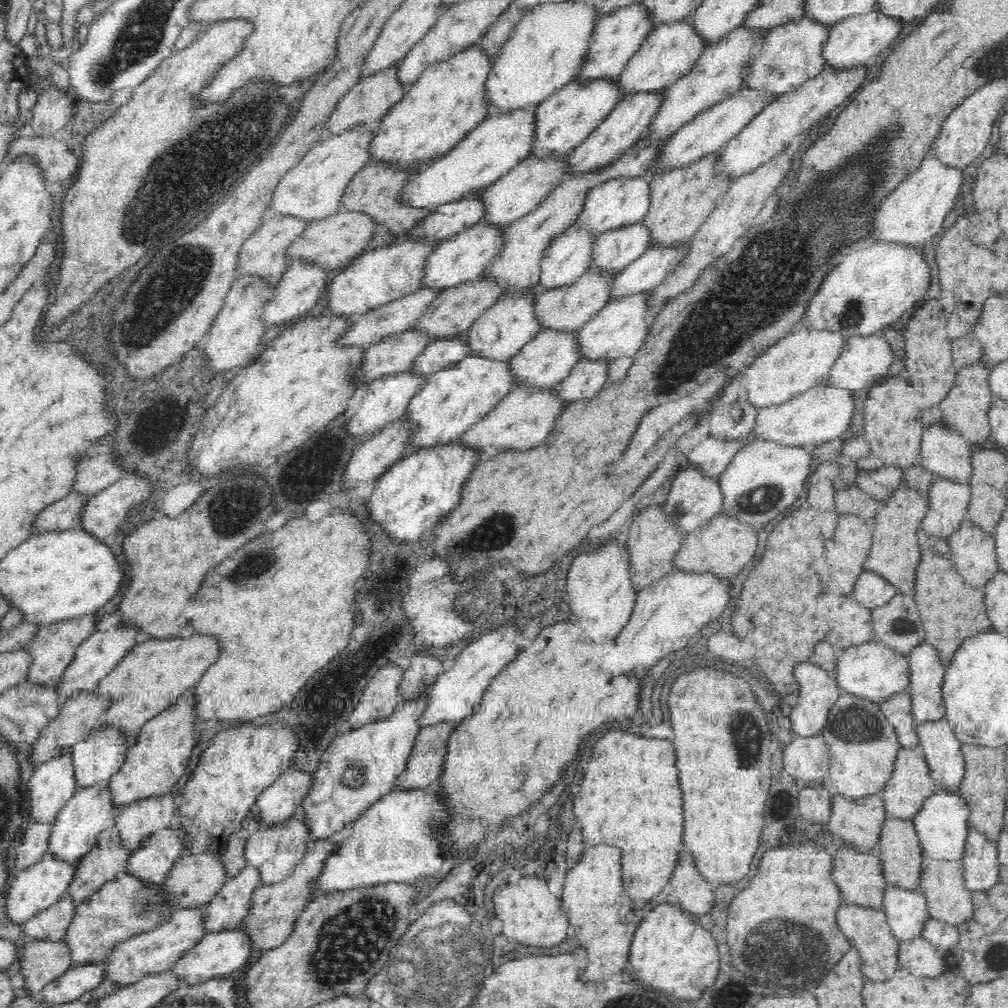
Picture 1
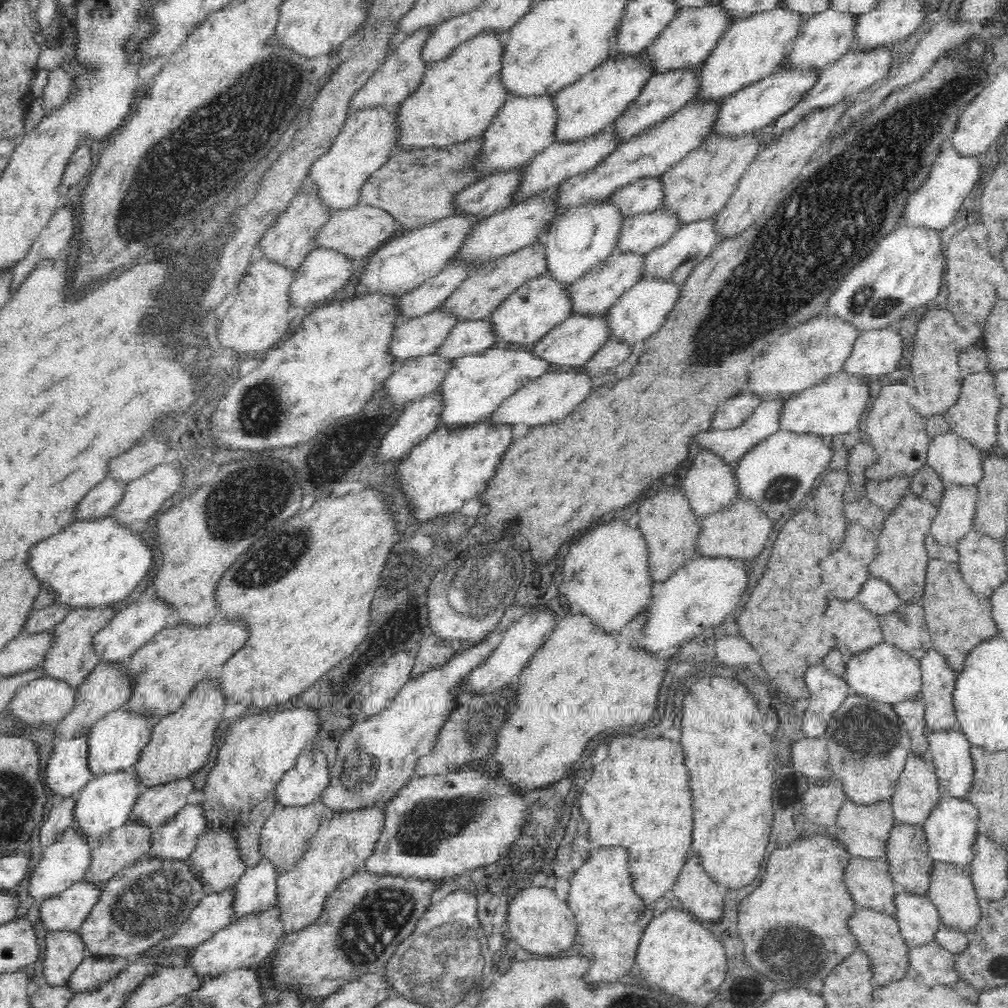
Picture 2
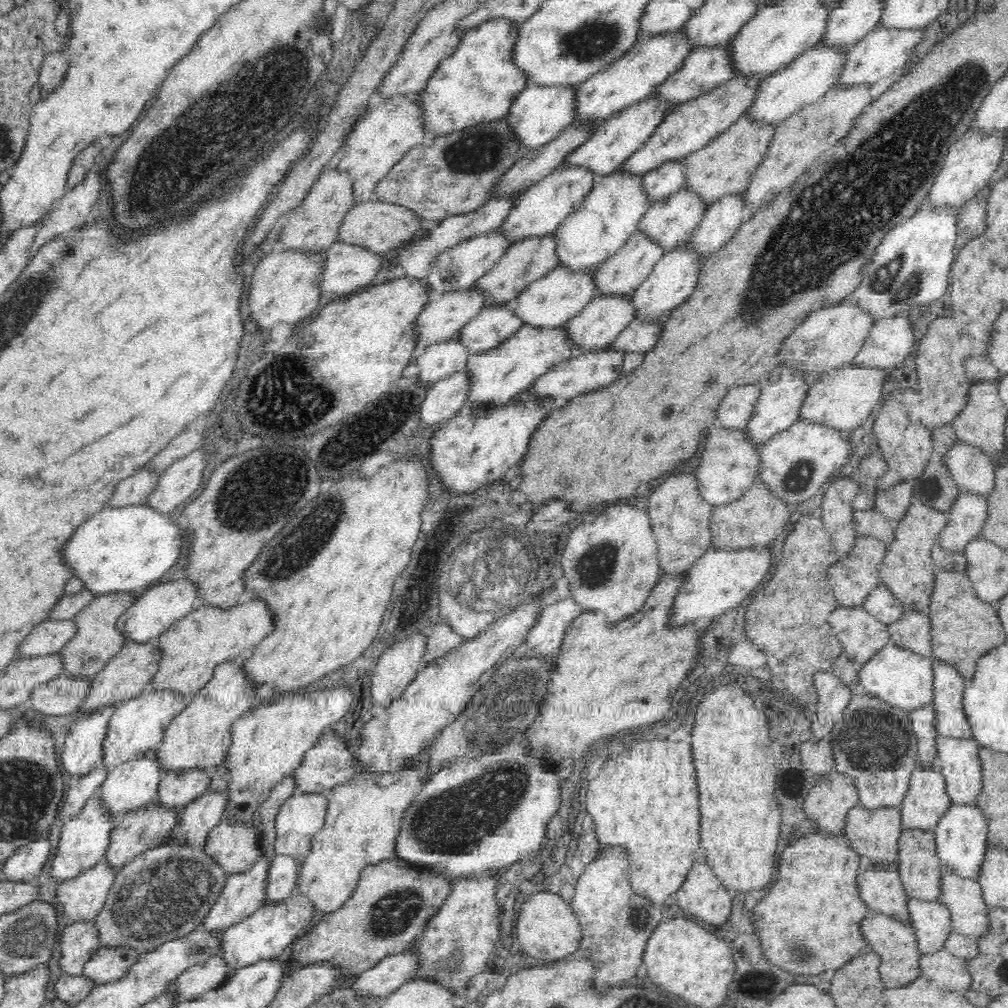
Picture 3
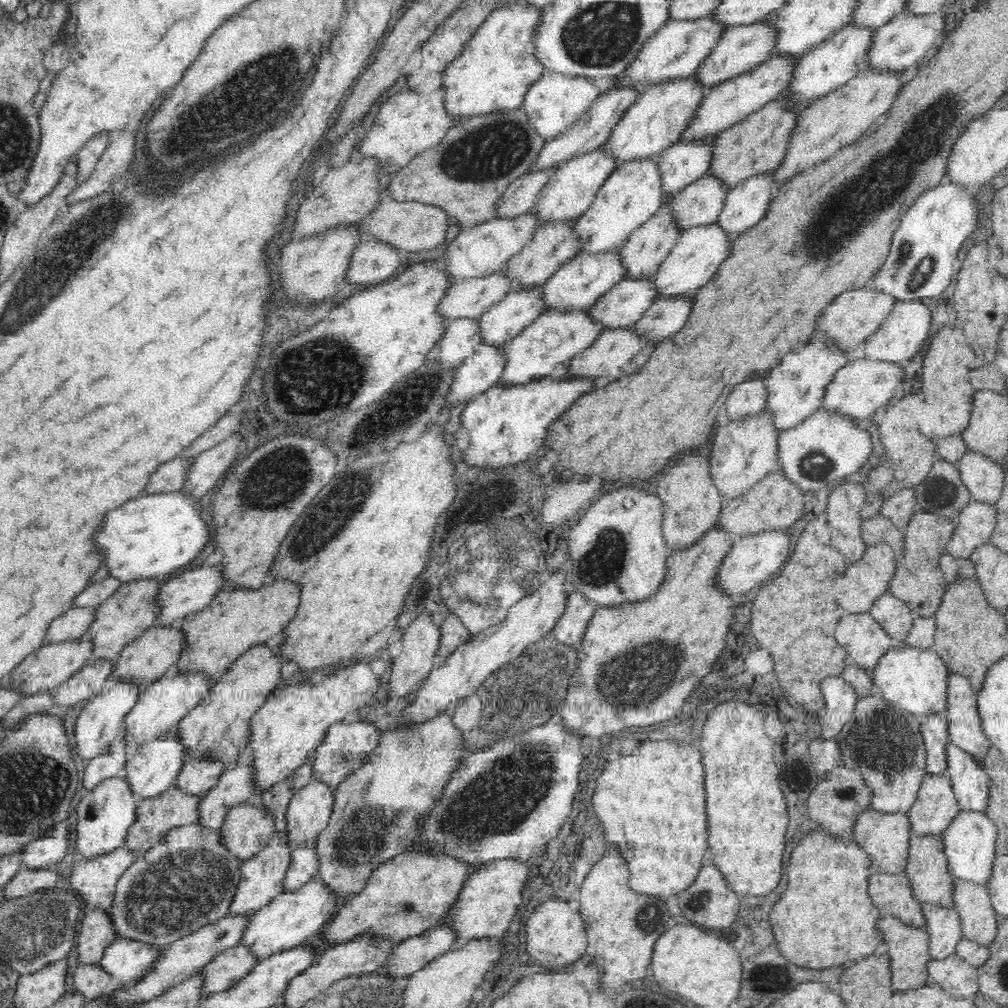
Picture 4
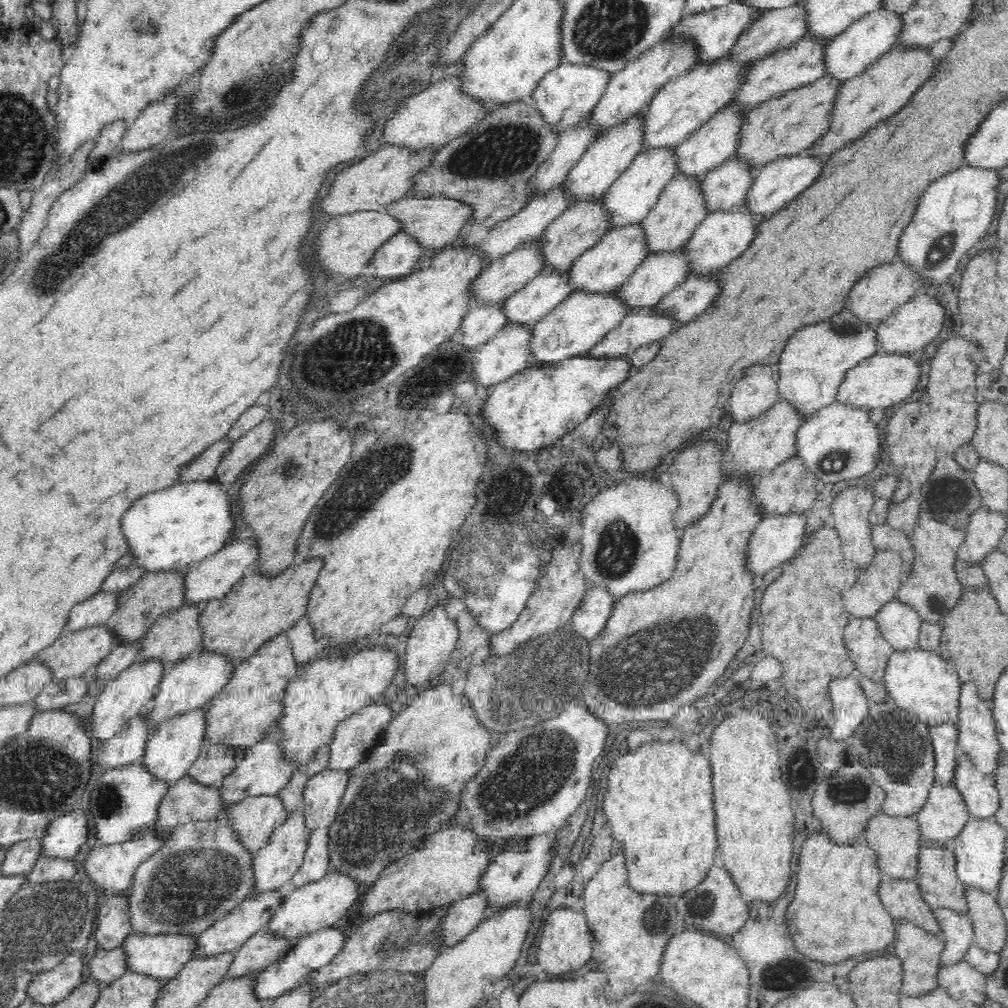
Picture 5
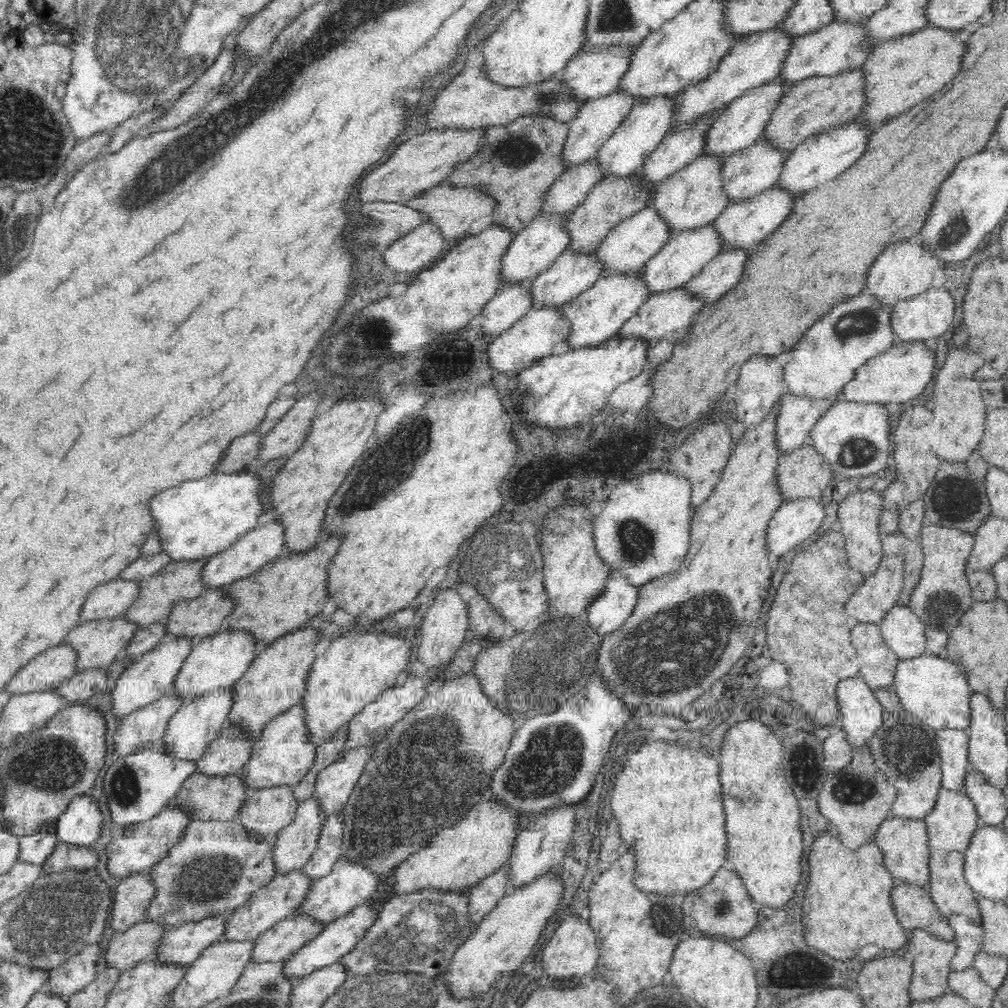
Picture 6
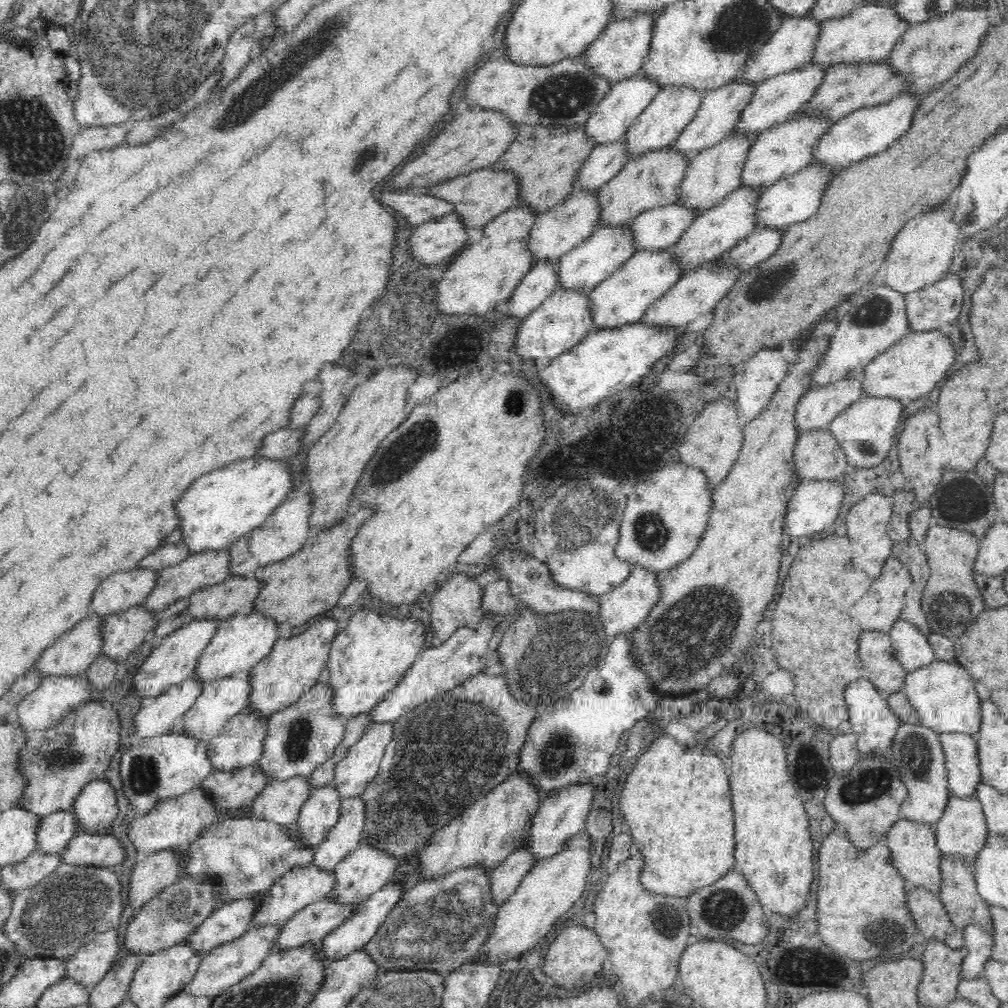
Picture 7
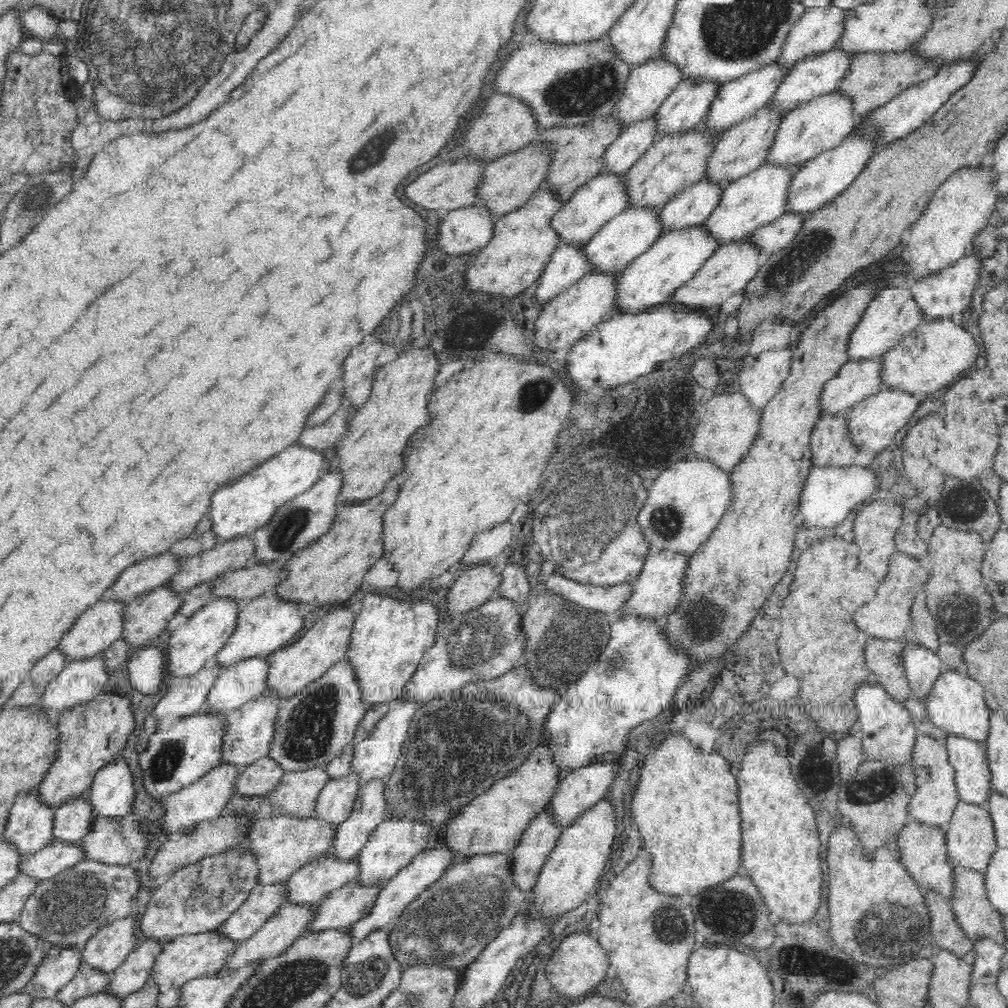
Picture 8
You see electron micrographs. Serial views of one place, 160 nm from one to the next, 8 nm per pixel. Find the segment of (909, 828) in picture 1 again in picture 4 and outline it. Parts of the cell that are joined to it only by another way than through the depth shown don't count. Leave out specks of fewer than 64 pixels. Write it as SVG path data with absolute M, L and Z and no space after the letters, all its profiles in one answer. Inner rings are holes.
M912 833L909 838L907 853L907 861L903 872L908 877L915 899L920 903L934 903L943 907L952 907L953 879L947 867L947 858L940 837Z

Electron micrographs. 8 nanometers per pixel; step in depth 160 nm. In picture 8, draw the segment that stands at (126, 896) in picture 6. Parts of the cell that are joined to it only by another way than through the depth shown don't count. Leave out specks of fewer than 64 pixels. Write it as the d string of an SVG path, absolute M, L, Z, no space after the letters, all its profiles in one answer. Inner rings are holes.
M235 815L220 817L210 820L210 822L202 822L196 830L190 835L179 836L178 838L171 838L170 840L164 840L154 858L150 860L148 864L148 878L150 880L166 880L166 873L169 869L180 870L190 864L196 864L200 862L202 858L208 858L208 856L216 856L230 847L234 846L236 842L242 842L245 837L245 824L248 822L248 817L244 815Z

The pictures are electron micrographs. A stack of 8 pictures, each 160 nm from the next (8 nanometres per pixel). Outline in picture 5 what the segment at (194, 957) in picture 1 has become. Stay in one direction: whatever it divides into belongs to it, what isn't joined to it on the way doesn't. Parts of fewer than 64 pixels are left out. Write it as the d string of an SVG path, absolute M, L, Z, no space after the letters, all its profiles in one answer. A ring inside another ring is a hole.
M326 872L320 880L297 886L292 894L284 895L281 903L268 919L263 932L293 945L318 930L334 926L358 902L361 894L362 888L347 874Z

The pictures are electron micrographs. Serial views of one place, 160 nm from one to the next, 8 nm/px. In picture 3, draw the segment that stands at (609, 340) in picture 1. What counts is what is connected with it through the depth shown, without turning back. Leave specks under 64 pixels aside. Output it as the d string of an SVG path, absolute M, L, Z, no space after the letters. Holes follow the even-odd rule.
M689 250L666 251L653 266L652 272L637 286L630 295L633 318L640 322L661 322L670 312L680 307L692 294L697 281L697 270L702 260L695 258Z

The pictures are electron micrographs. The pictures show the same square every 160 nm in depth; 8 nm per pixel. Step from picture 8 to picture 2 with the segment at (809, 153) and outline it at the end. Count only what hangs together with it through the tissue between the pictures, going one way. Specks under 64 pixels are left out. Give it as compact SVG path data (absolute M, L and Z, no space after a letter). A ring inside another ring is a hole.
M661 209L626 217L620 226L614 252L636 256L648 254L672 238L672 234L679 228L676 217Z

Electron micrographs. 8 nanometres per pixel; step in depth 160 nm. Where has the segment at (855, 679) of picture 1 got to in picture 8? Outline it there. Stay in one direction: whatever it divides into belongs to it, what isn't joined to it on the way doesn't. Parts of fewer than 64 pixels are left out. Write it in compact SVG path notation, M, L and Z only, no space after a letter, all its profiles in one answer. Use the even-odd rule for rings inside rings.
M944 668L936 682L932 683L922 703L936 728L984 744L991 710L986 707L983 686L966 672Z

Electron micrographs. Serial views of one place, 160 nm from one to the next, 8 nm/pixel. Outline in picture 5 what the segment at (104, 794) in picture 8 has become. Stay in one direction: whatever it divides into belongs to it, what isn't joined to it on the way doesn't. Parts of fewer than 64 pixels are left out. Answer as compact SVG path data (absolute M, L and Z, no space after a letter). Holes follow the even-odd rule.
M76 805L73 809L48 823L45 835L39 839L39 856L46 858L73 859L82 844L87 842L88 821L86 815Z

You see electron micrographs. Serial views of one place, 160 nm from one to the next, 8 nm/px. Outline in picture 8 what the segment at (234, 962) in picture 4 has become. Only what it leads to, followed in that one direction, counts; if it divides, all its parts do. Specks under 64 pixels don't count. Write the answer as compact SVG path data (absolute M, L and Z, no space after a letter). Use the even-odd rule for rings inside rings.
M353 881L332 891L315 906L304 934L348 929L371 909L379 890L378 886L366 888Z

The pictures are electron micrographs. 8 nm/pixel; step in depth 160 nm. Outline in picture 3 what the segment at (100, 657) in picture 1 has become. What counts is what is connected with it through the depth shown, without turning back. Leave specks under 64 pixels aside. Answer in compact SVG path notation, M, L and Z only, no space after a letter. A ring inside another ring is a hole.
M183 578L172 579L168 583L152 585L141 591L128 610L118 617L115 629L123 636L125 644L151 644L171 624L186 616L194 607L196 607L195 586L191 586L191 582L183 582Z

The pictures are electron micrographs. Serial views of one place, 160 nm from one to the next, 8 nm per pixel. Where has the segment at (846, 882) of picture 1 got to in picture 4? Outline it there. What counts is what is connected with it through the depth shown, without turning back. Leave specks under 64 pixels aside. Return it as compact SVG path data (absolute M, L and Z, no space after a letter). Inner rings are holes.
M905 873L902 875L869 874L867 891L873 905L883 916L892 915L911 928L925 928L921 903L915 899Z

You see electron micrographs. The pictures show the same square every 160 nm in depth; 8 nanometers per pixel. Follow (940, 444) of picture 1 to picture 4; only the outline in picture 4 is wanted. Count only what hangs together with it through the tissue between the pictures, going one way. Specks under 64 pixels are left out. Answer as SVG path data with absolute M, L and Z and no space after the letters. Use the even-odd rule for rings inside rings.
M967 450L955 463L961 481L969 490L971 500L995 504L1004 487L1006 466Z

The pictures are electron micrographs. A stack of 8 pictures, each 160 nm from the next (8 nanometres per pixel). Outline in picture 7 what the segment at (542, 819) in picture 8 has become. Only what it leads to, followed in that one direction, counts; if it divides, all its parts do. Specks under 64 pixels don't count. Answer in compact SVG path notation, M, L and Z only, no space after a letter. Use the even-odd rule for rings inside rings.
M523 848L507 856L496 867L486 871L491 902L500 906L518 888L526 873L536 864L531 853Z

